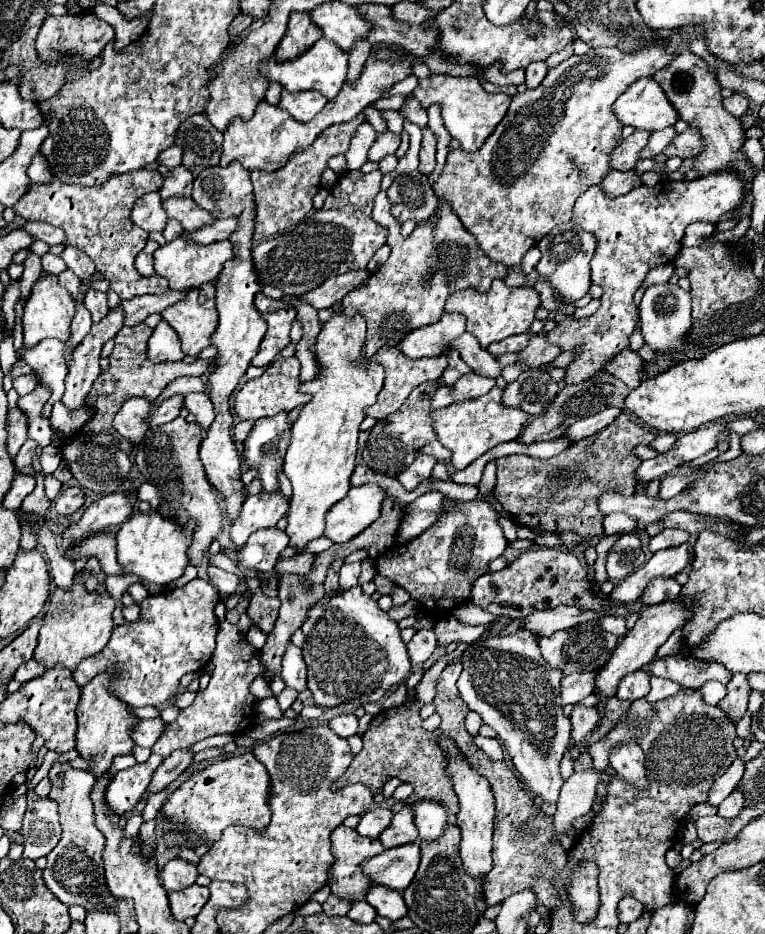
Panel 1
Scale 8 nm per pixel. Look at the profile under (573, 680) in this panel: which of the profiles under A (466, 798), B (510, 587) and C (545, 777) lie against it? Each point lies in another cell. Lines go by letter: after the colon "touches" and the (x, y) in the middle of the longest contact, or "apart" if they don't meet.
A: apart
B: apart
C: touches (560, 691)

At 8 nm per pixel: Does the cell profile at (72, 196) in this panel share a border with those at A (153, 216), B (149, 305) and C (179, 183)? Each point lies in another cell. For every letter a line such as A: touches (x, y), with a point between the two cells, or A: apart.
A: touches (132, 207)
B: touches (138, 296)
C: touches (161, 184)

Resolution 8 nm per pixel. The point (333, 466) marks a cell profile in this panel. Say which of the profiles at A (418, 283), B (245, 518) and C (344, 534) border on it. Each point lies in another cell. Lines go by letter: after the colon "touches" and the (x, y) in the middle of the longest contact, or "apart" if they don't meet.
A: touches (366, 329)
B: touches (288, 508)
C: touches (331, 507)

